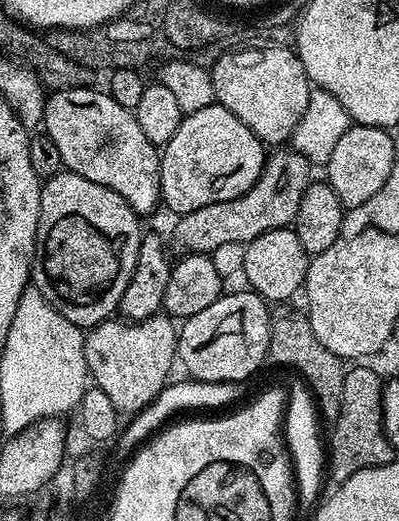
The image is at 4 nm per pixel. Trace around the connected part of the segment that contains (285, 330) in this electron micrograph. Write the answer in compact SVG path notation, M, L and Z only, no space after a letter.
M291 306L276 307L271 313L271 344L267 348L270 363L288 364L296 368L313 393L322 419L334 422L337 414L341 414L341 389L345 386L347 373L345 361L317 342L317 334L313 334L313 326L307 320L306 311L299 309L298 312L295 308L287 307Z

